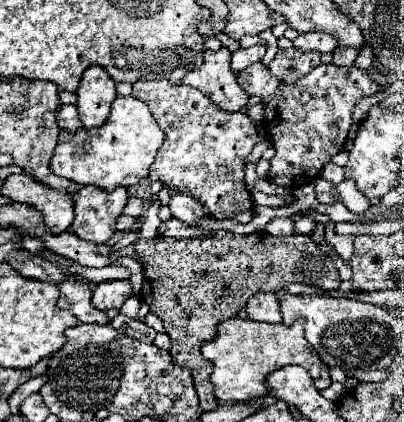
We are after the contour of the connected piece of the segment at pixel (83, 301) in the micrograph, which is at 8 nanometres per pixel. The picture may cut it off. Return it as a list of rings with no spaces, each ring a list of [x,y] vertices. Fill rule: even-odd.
[[[71,278],[71,280],[63,282],[59,288],[61,288],[61,298],[57,302],[59,308],[73,312],[79,322],[95,322],[95,324],[109,322],[105,312],[95,310],[91,306],[91,290],[85,284],[73,282],[73,278]]]

